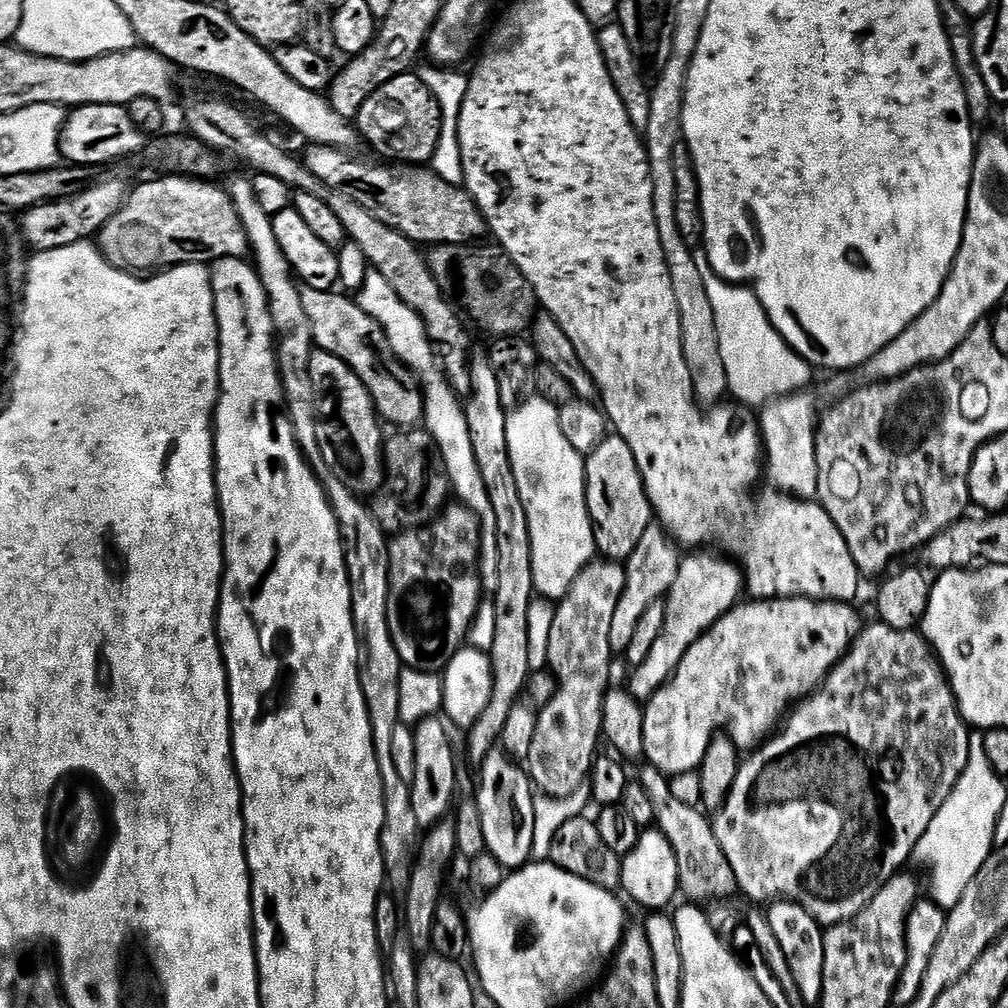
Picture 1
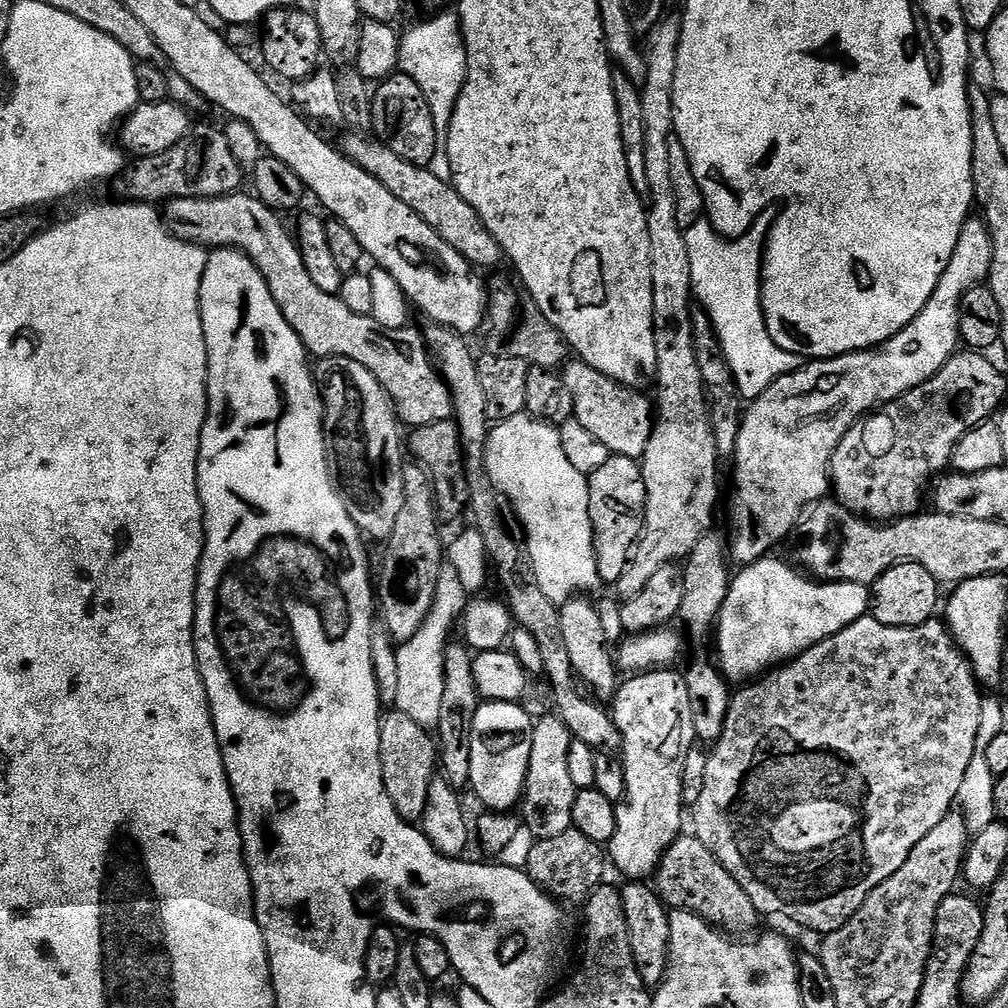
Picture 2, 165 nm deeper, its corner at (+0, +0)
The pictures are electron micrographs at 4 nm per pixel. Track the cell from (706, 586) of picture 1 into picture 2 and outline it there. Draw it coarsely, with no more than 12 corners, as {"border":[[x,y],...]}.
{"border":[[968,219],[897,336],[775,380],[740,422],[730,556],[757,564],[829,495],[861,418],[956,355],[992,273]]}

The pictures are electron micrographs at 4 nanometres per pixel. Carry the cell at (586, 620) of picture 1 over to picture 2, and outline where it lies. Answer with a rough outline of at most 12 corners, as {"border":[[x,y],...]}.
{"border":[[535,721],[522,824],[536,840],[572,827],[573,736]]}

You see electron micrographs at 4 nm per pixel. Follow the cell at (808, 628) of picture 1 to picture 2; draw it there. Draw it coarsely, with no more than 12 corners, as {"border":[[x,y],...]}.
{"border":[[676,670],[627,677],[610,706],[626,798],[610,864],[644,882],[681,835],[697,743]]}

